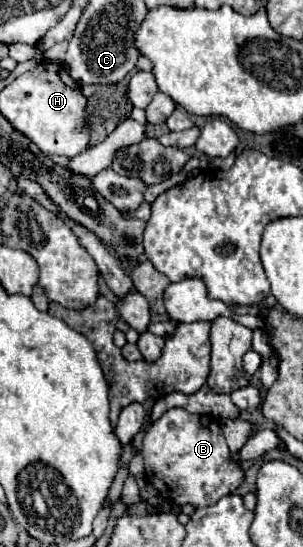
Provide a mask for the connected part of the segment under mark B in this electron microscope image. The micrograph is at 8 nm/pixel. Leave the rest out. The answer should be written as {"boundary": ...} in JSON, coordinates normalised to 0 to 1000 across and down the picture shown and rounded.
{"boundary":[[[604,748],[551,751],[479,792],[465,832],[485,872],[518,887],[525,898],[564,909],[558,890],[571,890],[571,901],[591,898],[591,905],[604,905],[604,916],[578,916],[591,927],[611,920],[644,927],[690,927],[736,905],[776,901],[802,879],[802,857],[776,846],[756,846],[756,817],[729,795],[723,770],[690,759],[637,759]]]}

